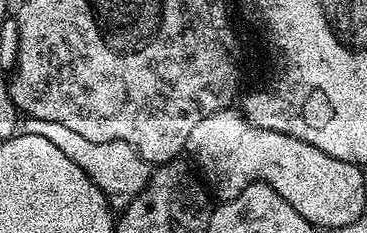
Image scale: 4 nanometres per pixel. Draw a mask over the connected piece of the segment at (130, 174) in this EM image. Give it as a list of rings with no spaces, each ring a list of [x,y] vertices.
[[[33,118],[23,119],[20,128],[22,132],[48,138],[52,146],[64,150],[64,154],[68,154],[68,158],[72,158],[72,162],[76,162],[76,166],[80,166],[84,174],[88,174],[88,178],[101,190],[115,209],[121,210],[131,204],[146,189],[146,183],[150,181],[151,165],[147,164],[139,156],[138,151],[123,140],[92,142],[88,138],[83,138],[81,134],[76,134],[76,130],[68,130],[68,126],[60,126],[60,122]]]

